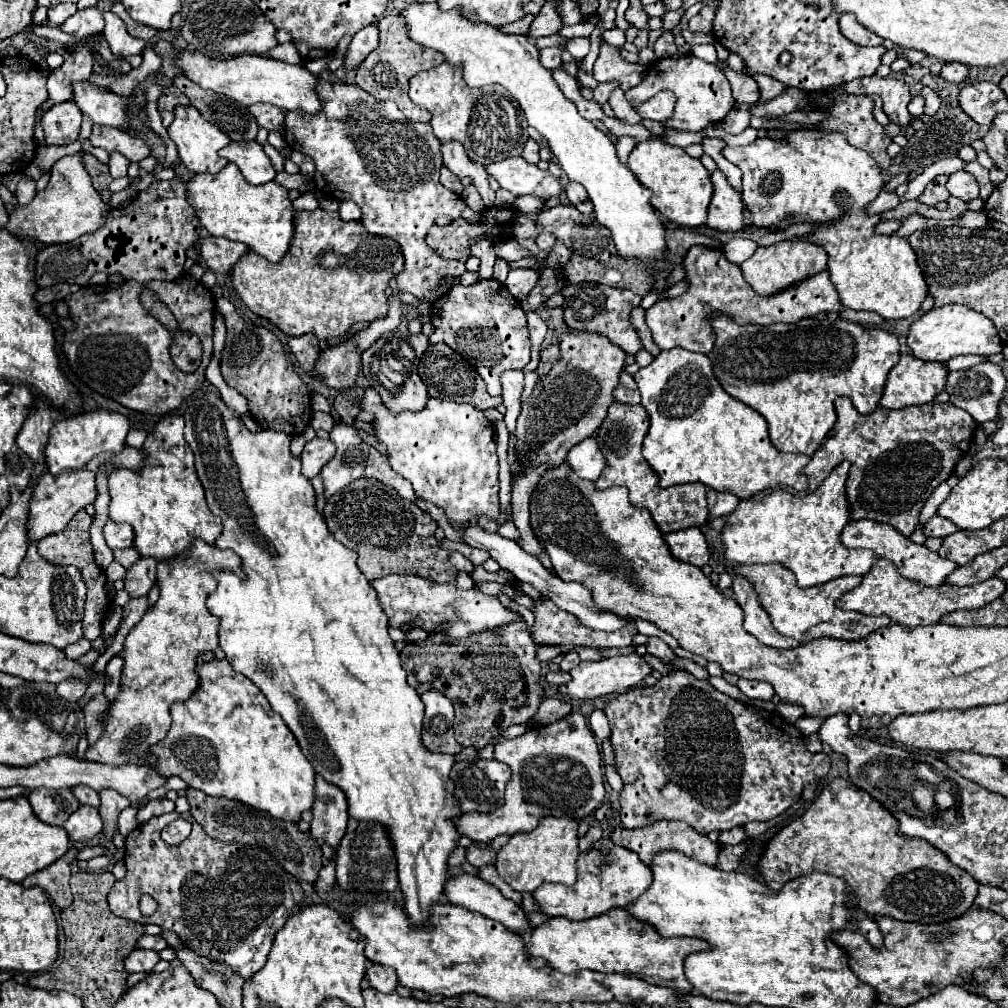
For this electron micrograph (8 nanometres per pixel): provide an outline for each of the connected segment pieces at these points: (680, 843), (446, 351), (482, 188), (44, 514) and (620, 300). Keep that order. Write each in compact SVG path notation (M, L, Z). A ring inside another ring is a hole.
M668 820L668 822L654 822L650 826L644 826L644 828L636 828L636 830L628 830L628 828L616 828L612 832L612 840L616 844L622 844L624 848L636 852L642 860L646 860L646 864L650 866L654 856L660 854L662 850L676 850L676 852L682 852L686 854L688 858L694 858L702 864L708 864L708 866L716 866L718 864L718 852L720 852L720 846L712 840L708 840L704 834L698 834L694 832L686 822L678 822L678 820Z
M432 344L432 346L428 346L428 350L420 358L418 374L420 374L422 382L428 388L428 396L432 396L432 398L454 400L454 402L468 402L468 404L478 406L480 410L496 408L496 406L502 404L500 396L492 398L486 392L486 384L478 376L478 372L474 370L474 366L470 362L466 362L458 352L454 352L452 348L448 348L446 344Z
M442 142L442 158L444 158L444 166L454 172L458 178L472 178L484 204L492 204L494 206L494 190L488 186L488 176L486 176L486 170L482 164L478 162L472 162L466 152L464 152L464 146L458 144L458 142Z
M90 462L78 470L70 470L70 472L60 472L58 476L46 472L42 474L36 492L32 496L32 504L30 504L30 522L28 522L28 532L32 542L40 540L48 534L54 532L62 532L66 528L66 524L70 522L70 518L86 508L88 504L94 504L98 490L96 490L96 482L94 482L94 474L90 474Z
M568 282L562 288L562 296L566 298L564 306L562 306L564 308L564 320L570 328L582 330L582 332L586 330L586 332L604 334L614 344L618 344L624 352L630 352L630 354L636 354L642 348L640 338L630 324L630 312L642 300L638 294L634 294L630 290L604 286L604 284L594 284L594 282L580 282L580 284Z

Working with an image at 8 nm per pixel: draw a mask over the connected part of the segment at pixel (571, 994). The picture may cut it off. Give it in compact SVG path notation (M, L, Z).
M472 874L452 876L446 882L444 894L450 904L440 902L430 910L430 922L434 924L434 930L412 926L406 918L406 912L394 902L361 902L358 910L352 914L350 922L354 924L354 938L364 938L366 958L370 962L394 968L398 982L406 988L416 988L434 996L460 996L476 992L502 1004L520 1004L524 1000L548 1000L556 1004L570 1000L618 1000L632 1006L674 1006L682 1002L682 996L688 996L686 992L680 994L672 988L648 984L646 980L632 974L602 974L592 970L564 974L548 966L536 968L534 964L530 964L532 958L526 956L522 936L518 936L532 930L528 914L522 910L522 906L508 900L496 886Z

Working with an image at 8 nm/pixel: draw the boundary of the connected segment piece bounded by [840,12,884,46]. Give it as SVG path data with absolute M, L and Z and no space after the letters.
M844 12L840 16L840 30L850 42L860 44L860 46L878 46L884 42L880 36L876 36L868 28L862 28L862 24L858 24L858 20L854 20L852 12Z

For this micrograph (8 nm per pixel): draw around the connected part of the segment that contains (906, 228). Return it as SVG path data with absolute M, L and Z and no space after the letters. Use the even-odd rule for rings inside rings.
M914 213L904 220L904 223L895 234L902 238L908 238L909 235L914 233L916 230L937 226L958 226L958 222L956 220L936 220L933 218L929 219L920 214Z

